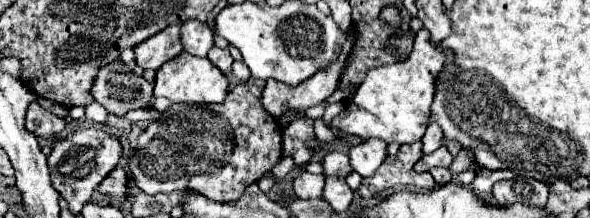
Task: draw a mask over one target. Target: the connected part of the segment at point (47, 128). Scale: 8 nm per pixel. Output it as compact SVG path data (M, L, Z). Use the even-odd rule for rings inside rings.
M31 102L27 108L27 118L25 118L25 128L31 130L39 138L49 138L59 134L65 128L65 122L51 114L49 110L41 108L39 102Z

